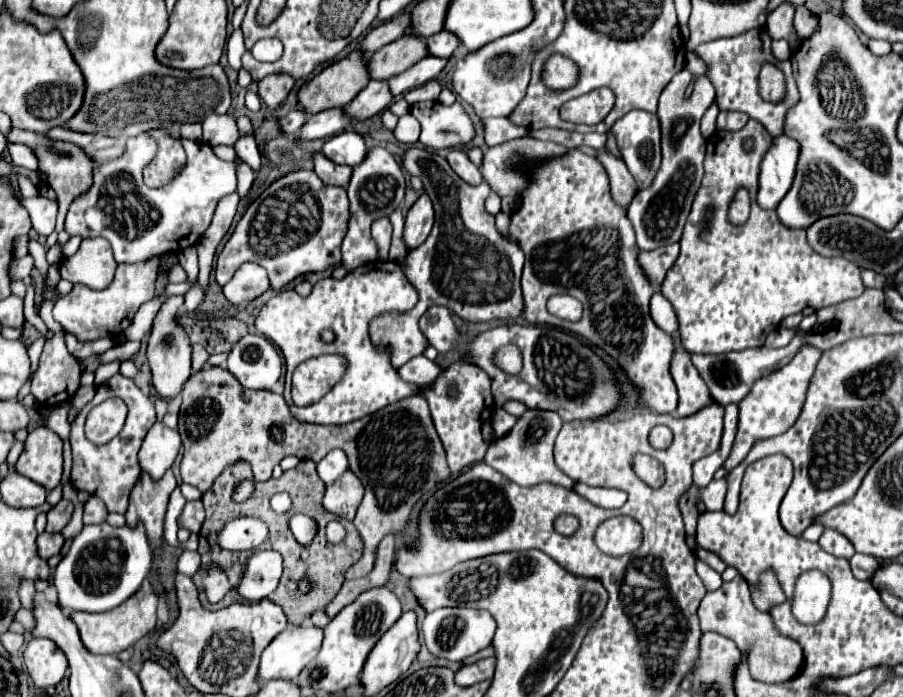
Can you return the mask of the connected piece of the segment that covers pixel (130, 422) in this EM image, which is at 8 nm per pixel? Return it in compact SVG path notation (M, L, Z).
M122 374L112 376L108 382L100 384L96 388L96 396L92 402L104 402L108 398L122 398L124 404L128 406L128 416L122 426L122 430L104 446L92 444L84 436L84 422L90 412L90 402L80 410L78 418L72 424L70 430L70 444L72 444L72 456L74 456L74 466L72 466L72 486L76 490L86 490L98 498L104 500L108 512L118 512L124 514L128 508L128 494L132 486L136 484L136 478L140 476L140 464L138 464L138 450L144 440L144 434L150 430L150 426L156 422L156 410L154 402L132 382L132 378L126 378Z

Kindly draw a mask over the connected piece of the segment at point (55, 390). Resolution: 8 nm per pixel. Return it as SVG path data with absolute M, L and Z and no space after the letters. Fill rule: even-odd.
M52 328L54 338L44 344L40 366L34 374L32 394L44 406L56 406L74 396L80 384L80 362L66 350L62 328Z

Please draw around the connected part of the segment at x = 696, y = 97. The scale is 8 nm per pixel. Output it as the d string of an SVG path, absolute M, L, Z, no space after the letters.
M682 70L676 74L670 84L664 88L658 104L658 118L662 124L662 161L660 170L654 178L654 182L640 190L637 194L636 184L632 174L628 172L626 164L612 154L606 152L606 134L578 134L578 132L566 132L560 128L542 128L542 130L524 130L522 126L516 126L510 118L484 118L484 140L488 146L496 146L500 142L522 138L522 136L534 136L540 140L556 142L564 148L578 148L578 146L592 146L600 154L600 162L604 164L610 184L612 184L612 197L614 201L628 212L628 218L636 230L636 240L640 250L656 250L660 246L668 246L672 242L678 242L684 230L684 222L690 214L692 200L702 184L704 176L704 156L706 156L706 140L700 132L700 118L712 104L716 92L712 82L704 78L692 78L688 70Z

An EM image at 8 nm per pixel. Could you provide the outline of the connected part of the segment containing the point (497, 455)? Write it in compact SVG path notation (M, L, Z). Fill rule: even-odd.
M508 402L506 410L512 412L514 416L520 416L520 420L512 428L512 432L508 432L504 438L498 438L490 444L490 448L484 456L484 462L488 466L492 466L494 470L498 470L500 474L504 474L512 482L554 482L554 484L560 484L564 488L572 488L574 480L568 478L556 466L554 456L552 456L554 440L560 432L560 426L562 426L560 416L556 416L554 412L544 412L544 410L540 410L540 412L526 410L526 406L520 402Z

